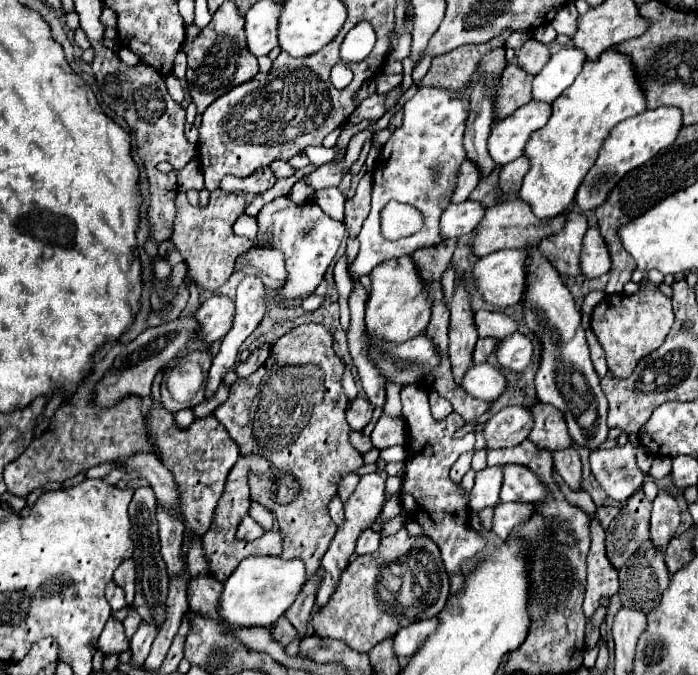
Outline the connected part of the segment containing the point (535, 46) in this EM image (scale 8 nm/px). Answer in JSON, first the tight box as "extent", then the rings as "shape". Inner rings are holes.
{"extent":[517,38,551,74],"shape":[[[531,38],[519,48],[517,58],[519,58],[519,66],[523,70],[527,70],[529,74],[537,74],[549,62],[551,54],[549,54],[549,48],[543,42]]]}

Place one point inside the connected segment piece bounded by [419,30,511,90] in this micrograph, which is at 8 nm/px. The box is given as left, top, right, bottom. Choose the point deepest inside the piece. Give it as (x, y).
(452, 70)

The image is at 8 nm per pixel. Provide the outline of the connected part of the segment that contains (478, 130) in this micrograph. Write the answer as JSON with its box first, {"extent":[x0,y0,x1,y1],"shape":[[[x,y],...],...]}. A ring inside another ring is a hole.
{"extent":[465,86,495,176],"shape":[[[481,86],[475,88],[471,96],[471,116],[467,120],[467,132],[465,132],[465,148],[467,148],[467,158],[471,158],[479,168],[481,174],[487,176],[495,162],[491,160],[487,152],[487,138],[491,132],[491,120],[493,120],[493,106],[489,100],[491,92],[483,90]]]}

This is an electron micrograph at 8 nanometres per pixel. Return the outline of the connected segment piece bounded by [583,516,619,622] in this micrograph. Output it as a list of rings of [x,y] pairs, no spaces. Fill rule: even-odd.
[[[591,516],[589,530],[591,530],[591,550],[587,556],[587,590],[585,590],[585,604],[583,604],[587,622],[593,616],[595,608],[599,606],[599,600],[611,598],[613,594],[617,594],[619,588],[617,570],[611,568],[605,556],[605,532],[597,516]]]

